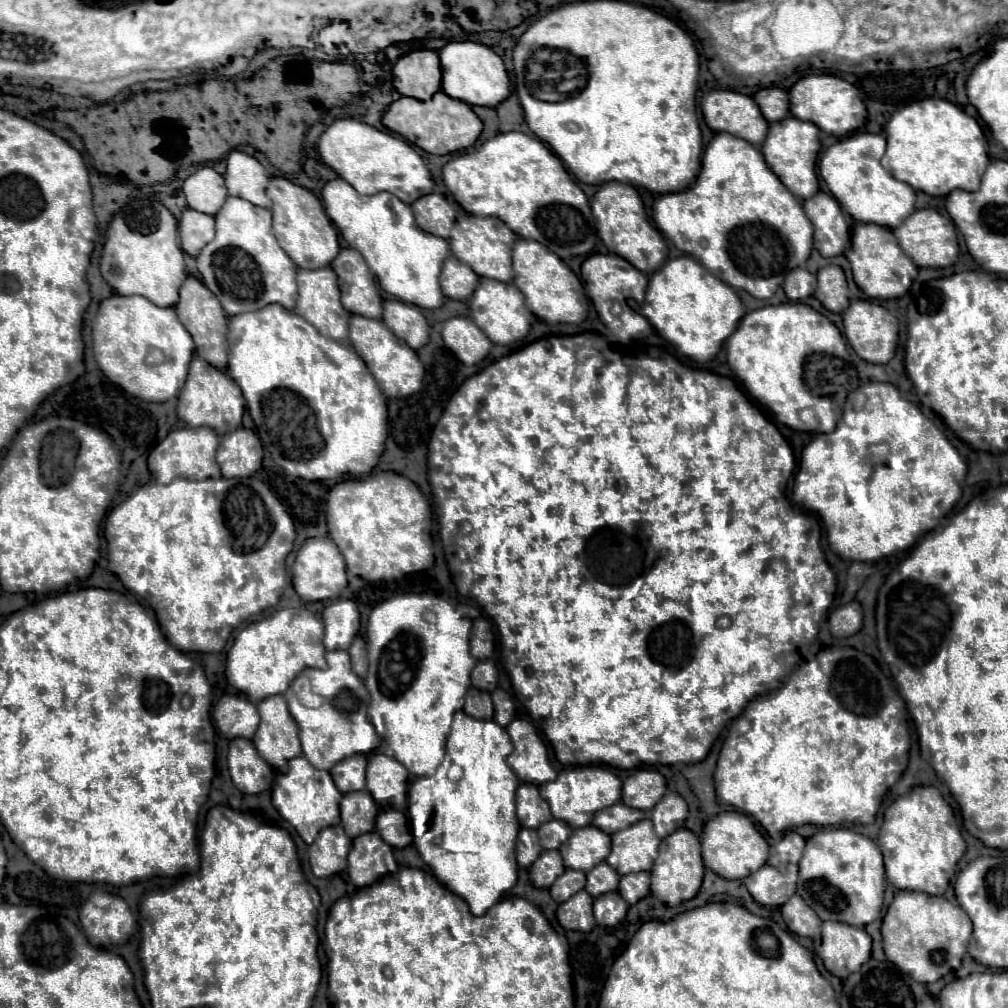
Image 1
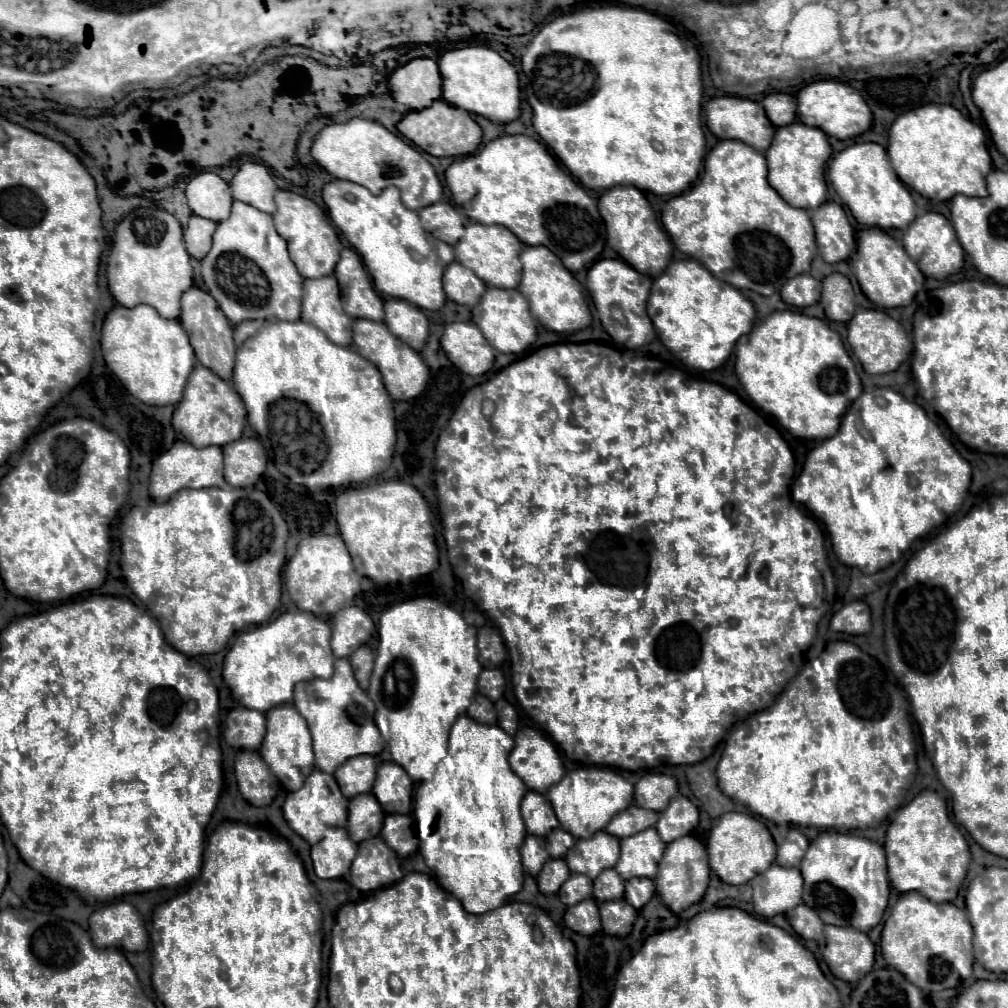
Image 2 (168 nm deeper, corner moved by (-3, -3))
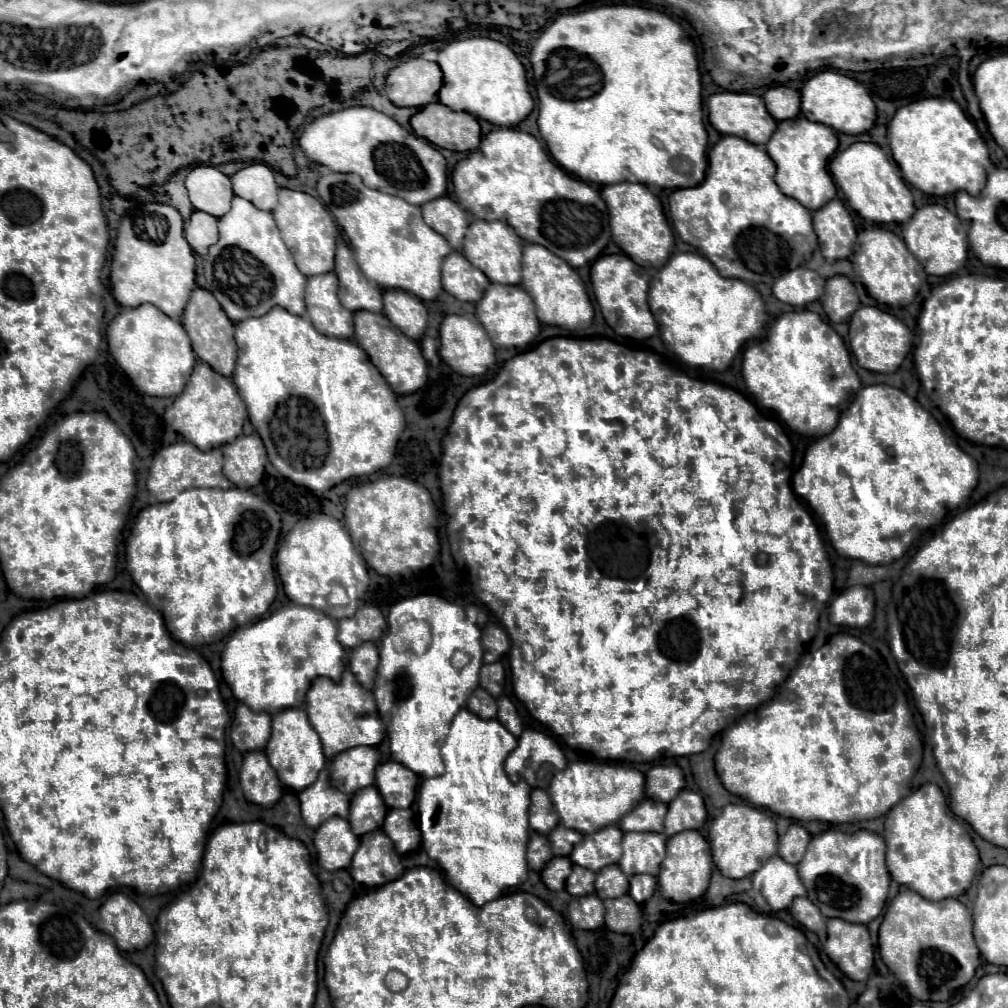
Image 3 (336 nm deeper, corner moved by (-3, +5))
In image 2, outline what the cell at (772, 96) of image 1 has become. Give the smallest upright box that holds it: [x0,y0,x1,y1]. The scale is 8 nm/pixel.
[762,93,796,125]

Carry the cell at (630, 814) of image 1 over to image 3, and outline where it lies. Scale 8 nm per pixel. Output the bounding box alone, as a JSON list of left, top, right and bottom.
[618,799,668,833]

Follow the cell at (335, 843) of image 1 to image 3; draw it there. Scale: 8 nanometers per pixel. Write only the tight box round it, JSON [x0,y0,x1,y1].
[314,817,358,871]

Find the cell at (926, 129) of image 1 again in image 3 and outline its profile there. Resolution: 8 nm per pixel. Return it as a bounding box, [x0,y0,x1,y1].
[888,97,988,195]

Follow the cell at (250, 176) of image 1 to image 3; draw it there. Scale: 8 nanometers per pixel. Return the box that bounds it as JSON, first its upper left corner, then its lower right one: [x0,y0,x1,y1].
[230,163,278,211]

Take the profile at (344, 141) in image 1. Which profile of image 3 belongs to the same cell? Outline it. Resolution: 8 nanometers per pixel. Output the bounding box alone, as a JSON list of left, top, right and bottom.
[298,107,446,205]

